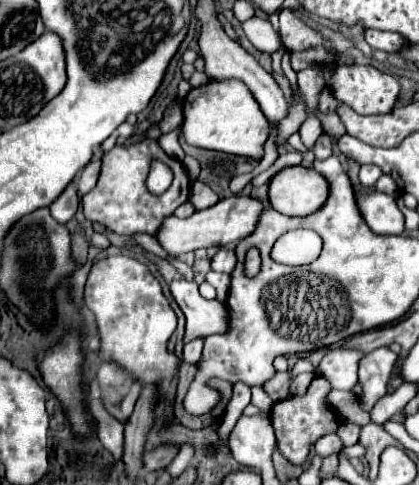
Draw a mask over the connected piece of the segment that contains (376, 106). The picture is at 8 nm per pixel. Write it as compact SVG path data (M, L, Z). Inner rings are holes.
M346 64L336 68L330 78L330 86L334 90L336 100L350 104L358 114L362 115L388 114L392 112L400 96L400 82L392 74L380 72L378 68L366 64Z

